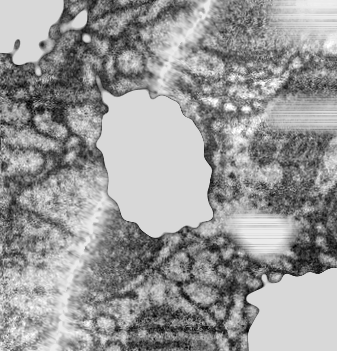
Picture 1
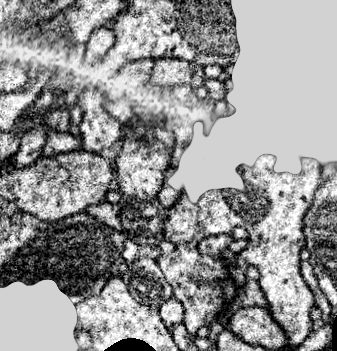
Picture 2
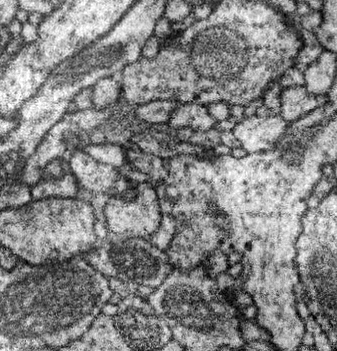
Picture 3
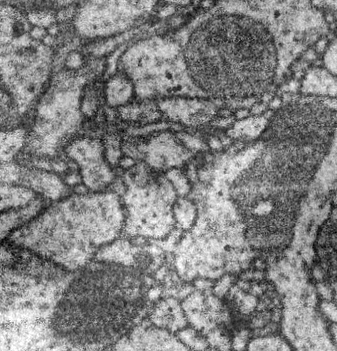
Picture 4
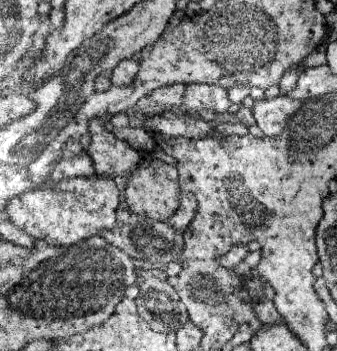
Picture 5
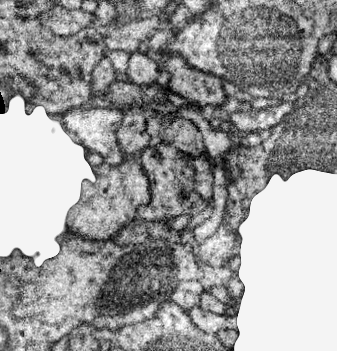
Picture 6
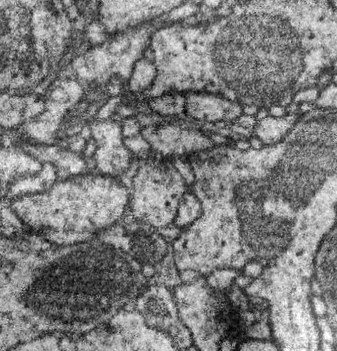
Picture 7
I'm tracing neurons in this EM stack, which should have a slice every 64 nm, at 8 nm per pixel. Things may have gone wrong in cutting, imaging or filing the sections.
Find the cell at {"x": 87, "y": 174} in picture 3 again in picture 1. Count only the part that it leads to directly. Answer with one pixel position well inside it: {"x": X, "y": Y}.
{"x": 87, "y": 120}

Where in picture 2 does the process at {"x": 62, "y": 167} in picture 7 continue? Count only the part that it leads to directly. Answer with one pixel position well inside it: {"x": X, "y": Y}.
{"x": 59, "y": 141}

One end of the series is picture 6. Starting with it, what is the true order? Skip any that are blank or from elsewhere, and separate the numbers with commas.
6, 1, 4, 7, 2, 5, 3

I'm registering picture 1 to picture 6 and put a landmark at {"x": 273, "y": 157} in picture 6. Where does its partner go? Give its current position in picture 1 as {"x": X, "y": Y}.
{"x": 265, "y": 128}

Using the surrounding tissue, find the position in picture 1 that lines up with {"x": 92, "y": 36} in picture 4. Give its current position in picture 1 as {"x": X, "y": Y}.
{"x": 107, "y": 8}

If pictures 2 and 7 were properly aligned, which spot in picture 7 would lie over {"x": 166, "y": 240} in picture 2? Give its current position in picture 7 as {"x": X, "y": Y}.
{"x": 180, "y": 270}

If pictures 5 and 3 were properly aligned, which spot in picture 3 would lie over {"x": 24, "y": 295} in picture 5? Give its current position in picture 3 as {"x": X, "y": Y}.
{"x": 2, "y": 312}

